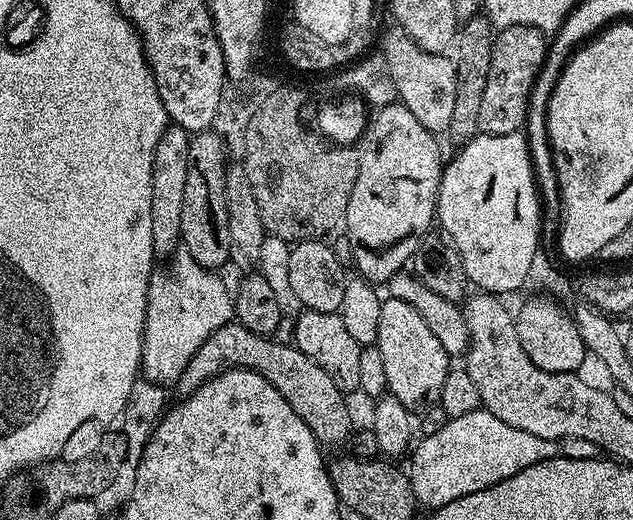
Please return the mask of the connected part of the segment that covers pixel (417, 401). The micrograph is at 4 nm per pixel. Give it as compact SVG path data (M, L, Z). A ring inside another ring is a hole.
M395 297L383 300L375 345L382 353L383 368L386 369L387 394L397 398L411 413L423 413L439 400L450 370L450 357L446 349L442 349L442 341L434 337L426 321L422 321L422 313L418 313L412 303Z

